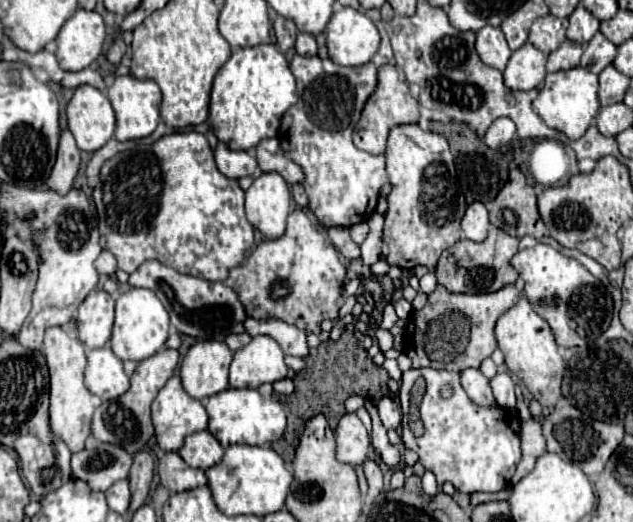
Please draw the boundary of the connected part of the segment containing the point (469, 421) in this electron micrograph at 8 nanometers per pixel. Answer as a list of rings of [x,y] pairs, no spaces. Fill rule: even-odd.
[[[419,368],[419,370],[407,370],[403,372],[401,380],[401,408],[403,408],[403,444],[405,448],[411,448],[419,454],[419,462],[425,466],[425,470],[431,470],[437,476],[437,482],[451,482],[459,492],[499,492],[503,490],[521,460],[521,448],[519,448],[519,432],[521,424],[515,418],[513,412],[507,408],[481,408],[473,404],[459,382],[459,372],[449,370],[435,370],[435,368]],[[423,376],[427,380],[427,392],[421,402],[421,420],[425,424],[423,436],[413,436],[409,430],[409,390],[413,382]],[[443,384],[455,386],[455,394],[449,400],[443,400],[439,396],[439,390]]]

